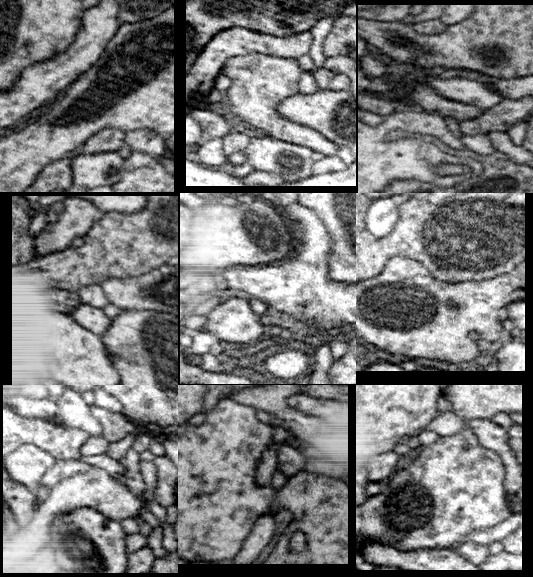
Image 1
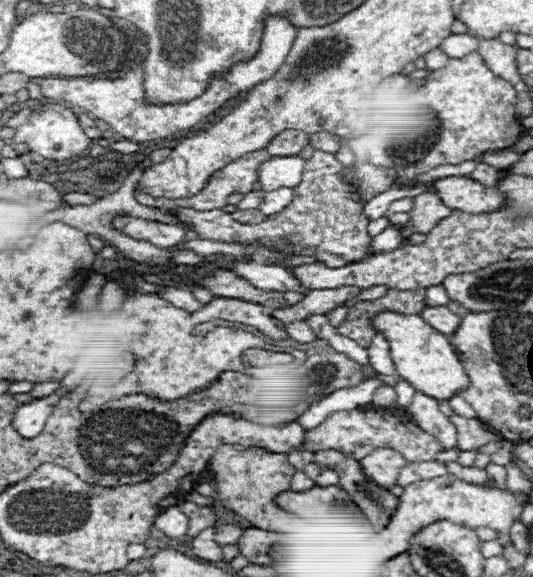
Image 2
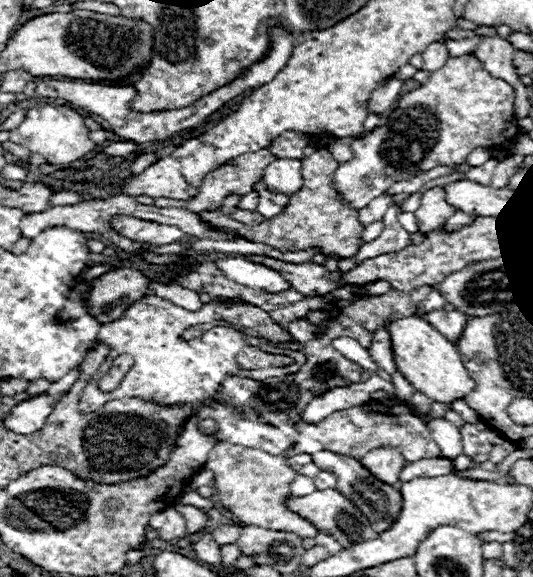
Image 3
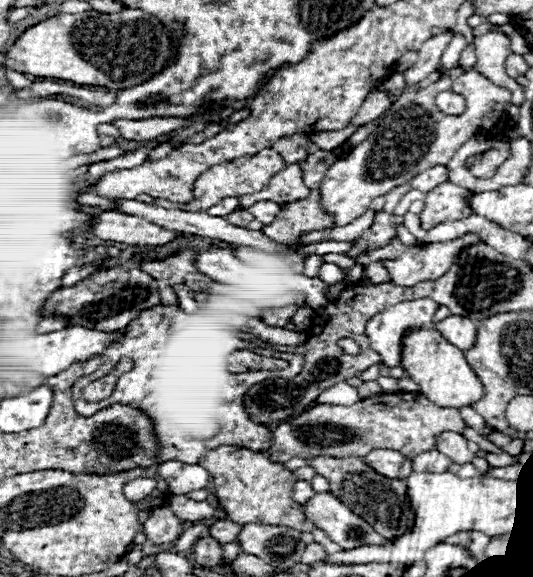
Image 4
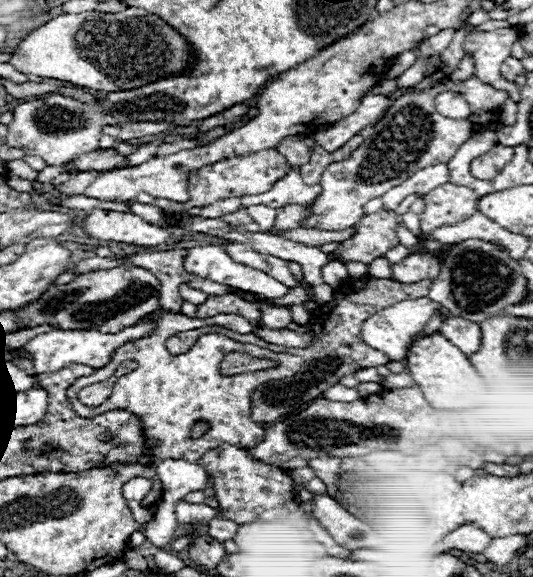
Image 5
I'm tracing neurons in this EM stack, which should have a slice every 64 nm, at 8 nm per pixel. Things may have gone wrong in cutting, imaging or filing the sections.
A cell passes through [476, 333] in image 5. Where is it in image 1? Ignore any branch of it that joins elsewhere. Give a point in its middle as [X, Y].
[89, 317]

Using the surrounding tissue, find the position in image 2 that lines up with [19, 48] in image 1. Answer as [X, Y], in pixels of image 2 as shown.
[201, 49]

